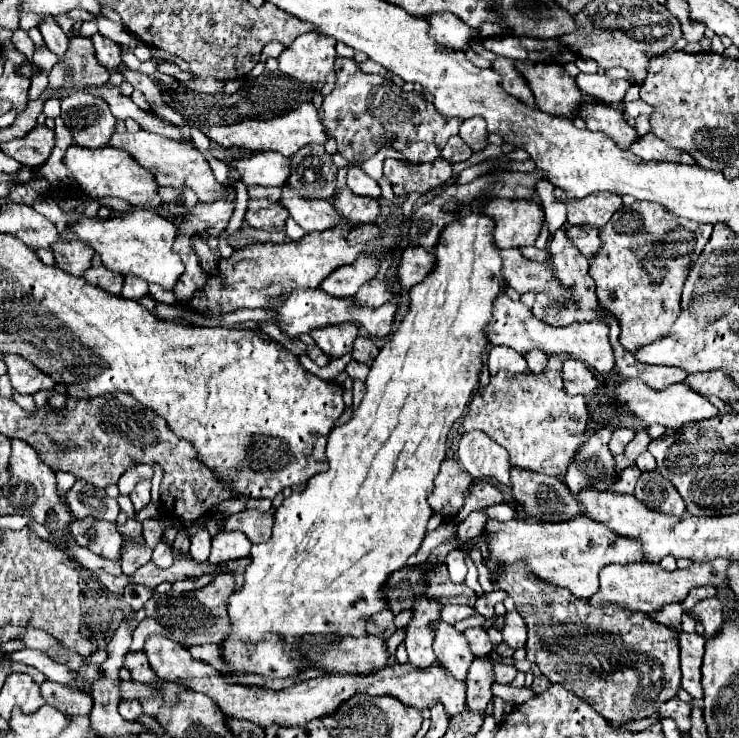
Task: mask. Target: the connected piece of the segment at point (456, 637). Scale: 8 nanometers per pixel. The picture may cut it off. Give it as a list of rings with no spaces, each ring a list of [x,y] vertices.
[[[433,621],[431,629],[435,633],[433,637],[433,651],[437,661],[459,681],[465,681],[467,669],[473,663],[475,655],[471,653],[467,639],[463,633],[459,633],[453,625],[445,621]]]

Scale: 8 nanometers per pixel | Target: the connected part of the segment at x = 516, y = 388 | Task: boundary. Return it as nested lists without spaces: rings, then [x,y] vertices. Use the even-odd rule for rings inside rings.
[[[551,355],[549,365],[541,373],[509,373],[499,371],[489,385],[479,389],[463,417],[463,429],[479,429],[495,443],[507,449],[509,461],[515,467],[531,469],[545,475],[561,477],[575,459],[589,421],[589,411],[583,395],[569,395],[563,389],[561,361]]]

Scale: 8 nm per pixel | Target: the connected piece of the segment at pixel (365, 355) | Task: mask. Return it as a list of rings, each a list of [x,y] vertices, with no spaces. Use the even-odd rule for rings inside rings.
[[[357,337],[355,339],[355,345],[353,345],[353,359],[359,361],[359,363],[365,363],[365,365],[371,365],[375,355],[379,353],[379,349],[375,347],[375,343],[369,339],[369,337]]]

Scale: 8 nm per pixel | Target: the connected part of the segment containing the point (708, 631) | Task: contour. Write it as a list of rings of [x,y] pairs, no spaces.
[[[717,597],[705,599],[699,605],[695,605],[693,609],[695,619],[699,619],[705,627],[705,639],[713,639],[721,627],[723,627],[723,615],[721,615],[721,601]]]

